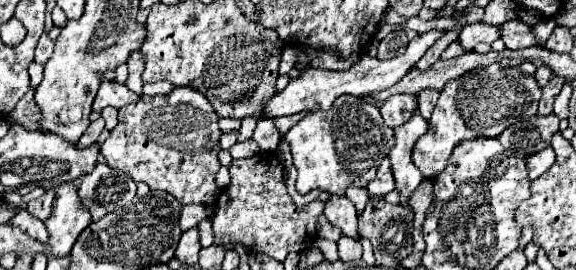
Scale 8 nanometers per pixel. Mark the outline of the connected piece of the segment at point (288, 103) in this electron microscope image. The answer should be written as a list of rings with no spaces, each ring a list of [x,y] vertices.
[[[428,31],[418,35],[416,39],[412,39],[406,47],[404,55],[398,55],[394,59],[388,61],[380,61],[380,59],[372,59],[368,55],[362,55],[358,63],[354,63],[348,71],[324,71],[324,69],[314,69],[308,67],[306,71],[302,71],[296,79],[290,79],[290,83],[286,85],[284,91],[276,93],[274,97],[270,97],[264,105],[262,105],[262,115],[264,117],[278,117],[278,115],[292,115],[292,113],[304,113],[304,111],[312,111],[312,109],[328,109],[334,99],[338,95],[356,95],[356,97],[366,97],[368,93],[378,93],[384,91],[388,87],[392,87],[396,81],[400,81],[410,67],[416,65],[416,61],[424,55],[424,51],[428,47],[432,47],[436,43],[436,39],[442,37],[444,31]]]

